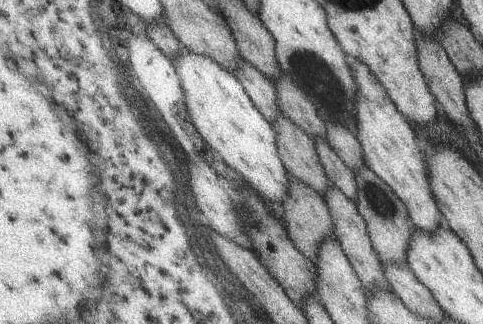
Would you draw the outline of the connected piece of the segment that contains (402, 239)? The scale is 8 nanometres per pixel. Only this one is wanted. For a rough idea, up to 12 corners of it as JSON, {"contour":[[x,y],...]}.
{"contour":[[366,165],[354,201],[382,263],[405,262],[406,206]]}

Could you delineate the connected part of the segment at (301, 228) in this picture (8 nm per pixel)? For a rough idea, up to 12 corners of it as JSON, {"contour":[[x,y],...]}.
{"contour":[[289,180],[279,218],[294,246],[315,264],[333,236],[323,196]]}

